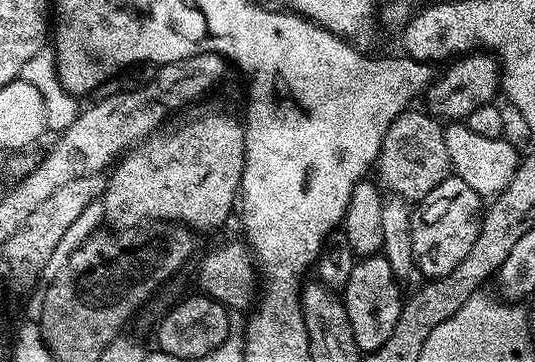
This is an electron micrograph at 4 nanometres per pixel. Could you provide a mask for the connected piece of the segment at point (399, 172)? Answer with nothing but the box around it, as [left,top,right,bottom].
[377,111,451,202]

